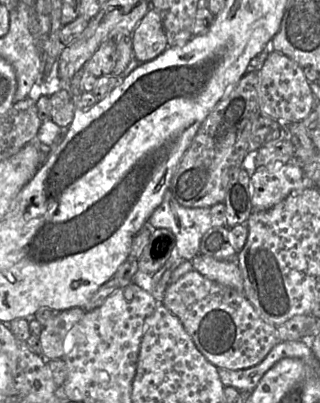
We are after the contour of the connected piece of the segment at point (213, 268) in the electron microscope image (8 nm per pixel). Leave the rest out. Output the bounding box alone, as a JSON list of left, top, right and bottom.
[192,254,244,291]

